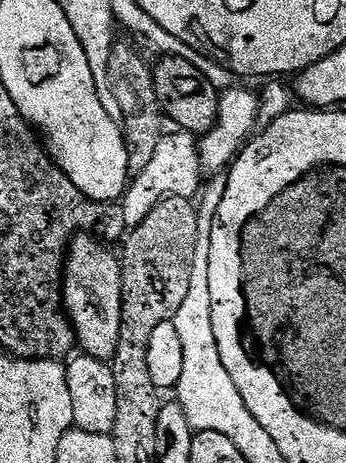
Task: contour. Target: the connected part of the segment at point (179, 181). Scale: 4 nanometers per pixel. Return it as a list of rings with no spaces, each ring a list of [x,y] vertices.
[[[179,129],[173,130],[173,132],[173,135],[171,132],[161,137],[158,141],[158,150],[154,152],[150,165],[146,165],[146,169],[142,169],[142,173],[135,175],[129,182],[122,196],[125,228],[131,229],[142,225],[142,221],[146,221],[150,209],[154,209],[154,205],[158,205],[158,201],[162,201],[166,197],[195,200],[200,195],[202,168],[197,136]]]

